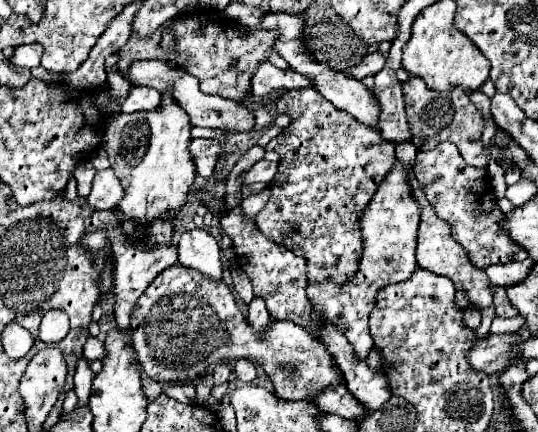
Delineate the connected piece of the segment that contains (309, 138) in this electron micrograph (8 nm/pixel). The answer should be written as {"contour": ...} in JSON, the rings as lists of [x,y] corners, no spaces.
{"contour":[[[317,88],[287,90],[271,100],[271,106],[275,106],[277,114],[287,114],[291,122],[265,146],[265,150],[275,150],[281,160],[279,172],[271,180],[273,194],[267,206],[255,216],[255,222],[269,240],[285,244],[293,254],[307,260],[309,284],[321,284],[327,280],[343,284],[359,270],[363,254],[359,216],[365,212],[383,176],[391,170],[395,162],[395,144],[383,140],[377,130],[359,124],[353,116],[347,116],[347,112],[339,112],[331,102],[319,96]]]}

